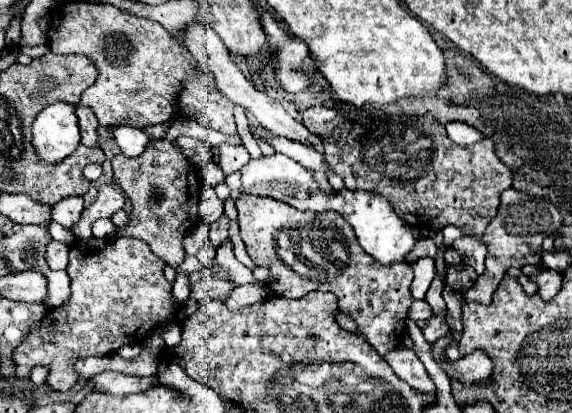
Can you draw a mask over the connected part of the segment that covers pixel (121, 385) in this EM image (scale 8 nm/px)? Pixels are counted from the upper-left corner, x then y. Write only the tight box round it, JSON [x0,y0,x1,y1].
[90,372,158,396]

